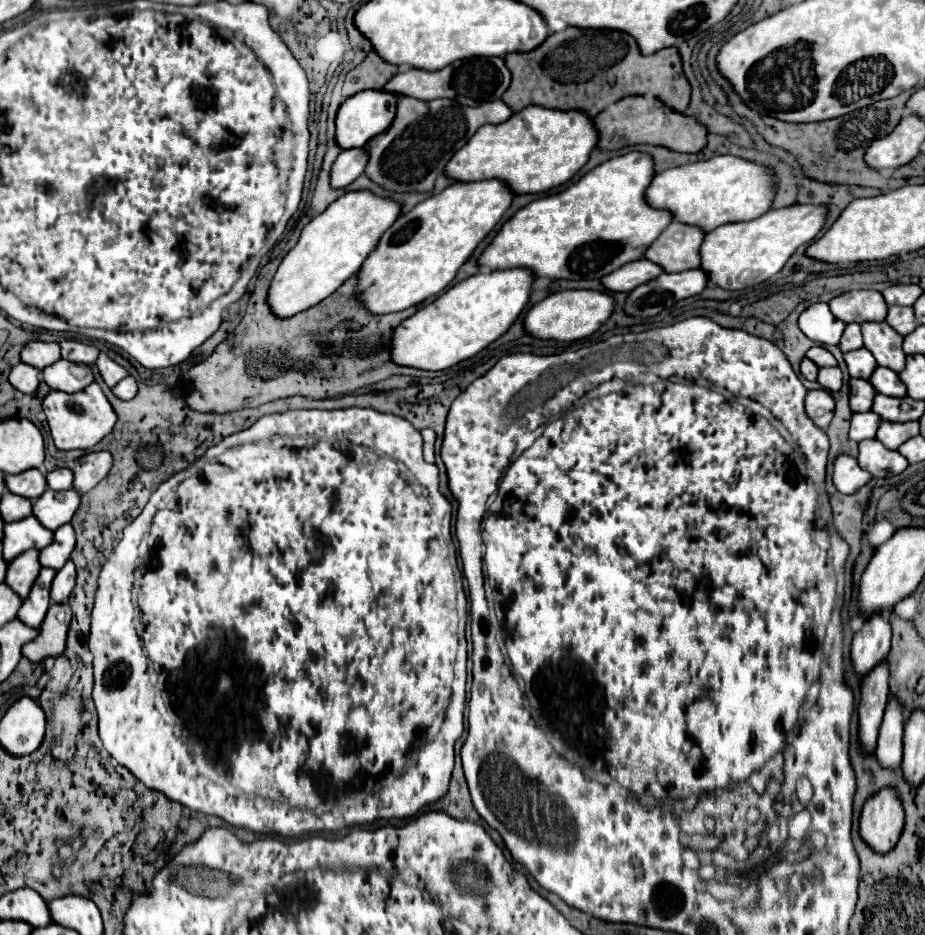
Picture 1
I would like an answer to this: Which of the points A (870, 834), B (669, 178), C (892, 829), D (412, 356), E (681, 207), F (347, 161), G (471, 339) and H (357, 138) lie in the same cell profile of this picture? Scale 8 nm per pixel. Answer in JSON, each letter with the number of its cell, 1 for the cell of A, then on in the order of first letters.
{"A":1,"B":2,"C":1,"D":3,"E":2,"F":4,"G":3,"H":5}

